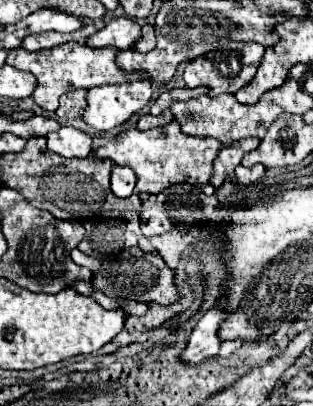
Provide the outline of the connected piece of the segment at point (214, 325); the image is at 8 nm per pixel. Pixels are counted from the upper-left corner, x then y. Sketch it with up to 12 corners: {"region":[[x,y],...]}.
{"region":[[220,304],[194,326],[182,364],[194,366],[220,350],[218,326],[228,314]]}

